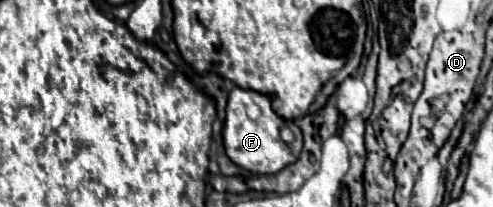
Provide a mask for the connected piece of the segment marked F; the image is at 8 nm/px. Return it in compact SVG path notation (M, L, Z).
M235 87L231 89L227 101L227 117L223 123L223 145L227 157L239 167L251 173L269 175L297 161L303 147L303 137L301 129L293 121L281 119L271 109L271 103L265 95Z

